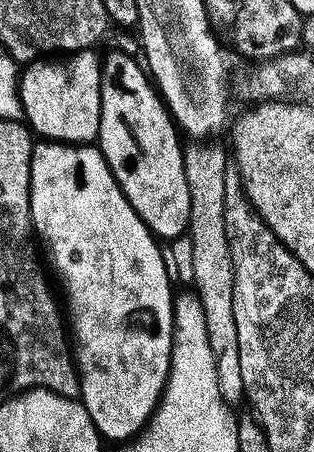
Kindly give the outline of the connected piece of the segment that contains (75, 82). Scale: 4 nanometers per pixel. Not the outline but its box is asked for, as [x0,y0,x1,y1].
[19,50,104,146]

